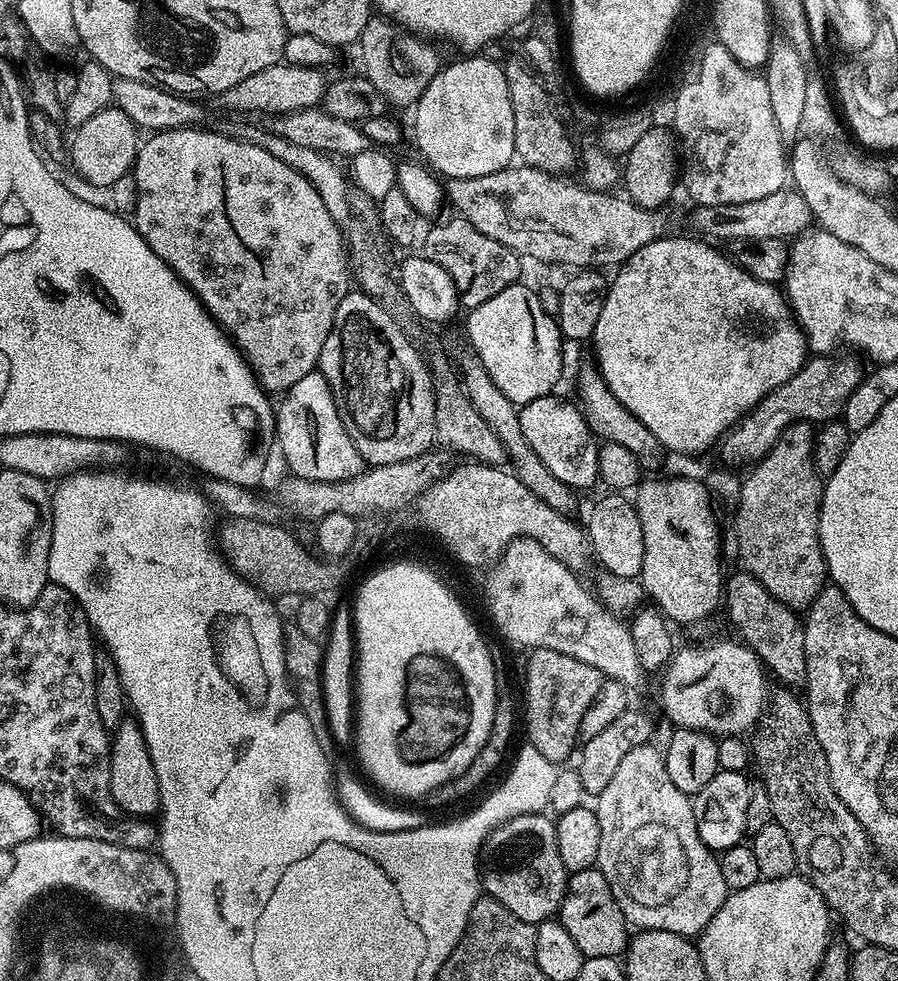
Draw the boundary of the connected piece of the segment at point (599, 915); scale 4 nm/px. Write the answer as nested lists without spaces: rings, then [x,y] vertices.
[[[587,868],[571,873],[568,878],[568,889],[558,913],[560,924],[574,938],[578,950],[586,958],[620,958],[625,955],[629,939],[630,925],[625,920],[614,894],[610,890],[610,882],[599,868]]]

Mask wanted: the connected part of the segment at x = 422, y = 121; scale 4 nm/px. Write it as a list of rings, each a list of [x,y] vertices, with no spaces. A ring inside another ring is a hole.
[[[470,54],[441,67],[414,106],[414,134],[422,157],[445,179],[492,174],[515,159],[514,110],[505,70],[486,54]]]

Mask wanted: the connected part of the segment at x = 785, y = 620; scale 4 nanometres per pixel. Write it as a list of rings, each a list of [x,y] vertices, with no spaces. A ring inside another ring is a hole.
[[[737,570],[733,576],[729,575],[726,580],[726,608],[728,604],[728,620],[736,627],[735,635],[749,648],[756,651],[756,657],[765,669],[773,677],[781,680],[783,687],[788,690],[800,690],[808,683],[806,674],[806,642],[804,641],[804,625],[801,617],[785,604],[778,602],[760,585],[758,578],[754,578],[749,572]]]

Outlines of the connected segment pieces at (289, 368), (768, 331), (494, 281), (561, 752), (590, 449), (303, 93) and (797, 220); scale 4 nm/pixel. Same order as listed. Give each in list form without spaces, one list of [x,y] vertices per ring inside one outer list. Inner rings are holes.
[[[207,126],[166,129],[153,131],[148,141],[141,143],[136,150],[134,175],[137,180],[137,206],[134,223],[138,234],[178,274],[178,278],[202,302],[204,309],[216,319],[217,324],[232,337],[237,348],[244,353],[252,365],[257,380],[269,394],[283,394],[295,386],[306,374],[317,371],[322,354],[322,346],[326,346],[326,338],[330,338],[330,330],[334,326],[334,314],[338,314],[338,302],[346,298],[350,290],[350,269],[348,267],[348,250],[344,242],[344,234],[340,227],[330,218],[330,210],[318,198],[318,190],[298,174],[286,162],[274,158],[262,146],[254,146],[250,142],[235,140],[232,136],[223,136],[221,132]]]
[[[668,234],[663,239],[642,246],[629,260],[619,265],[614,272],[616,277],[611,277],[606,294],[606,306],[602,306],[602,315],[598,317],[598,326],[594,326],[594,334],[590,341],[591,347],[596,347],[595,363],[618,402],[634,414],[639,422],[644,423],[669,453],[685,452],[688,456],[706,451],[713,443],[712,448],[729,429],[735,427],[742,416],[751,411],[754,405],[759,404],[762,397],[770,394],[770,390],[782,386],[782,382],[798,374],[810,352],[804,332],[800,329],[796,317],[792,315],[783,291],[777,285],[758,282],[758,278],[746,274],[746,270],[742,270],[725,253],[723,256],[718,249],[711,248],[716,246],[700,238],[693,239]]]
[[[463,218],[448,220],[445,224],[436,224],[427,229],[422,241],[422,254],[438,262],[450,278],[454,278],[454,286],[458,290],[458,298],[465,309],[471,310],[482,306],[482,302],[490,302],[494,294],[502,294],[506,286],[517,283],[521,279],[521,257],[512,249],[507,249],[500,242],[488,238],[481,231]]]
[[[538,648],[529,656],[532,657],[528,660],[528,693],[524,696],[528,703],[527,743],[542,758],[560,766],[572,751],[572,755],[577,751],[582,716],[590,710],[590,702],[598,698],[598,690],[606,677],[594,670],[594,666],[554,650]]]
[[[558,396],[534,398],[534,402],[519,405],[522,434],[526,434],[526,442],[530,442],[534,454],[546,462],[546,470],[550,470],[558,482],[583,490],[600,479],[598,437],[587,424],[581,409],[568,400],[559,400]]]
[[[281,62],[274,66],[266,66],[266,70],[258,70],[258,74],[250,74],[250,78],[242,78],[242,82],[230,86],[230,90],[219,93],[218,100],[221,100],[232,114],[283,114],[303,111],[306,108],[315,108],[323,101],[324,92],[330,83],[329,77],[324,77],[324,74],[319,68]]]
[[[785,186],[764,198],[751,202],[722,203],[719,206],[697,205],[692,214],[692,226],[697,235],[716,240],[745,240],[746,238],[778,238],[788,240],[807,231],[813,216],[806,200],[796,189]]]

